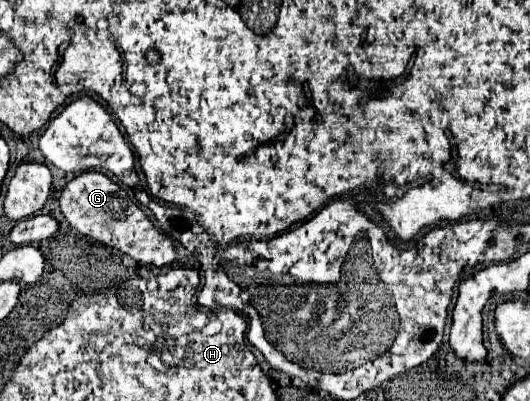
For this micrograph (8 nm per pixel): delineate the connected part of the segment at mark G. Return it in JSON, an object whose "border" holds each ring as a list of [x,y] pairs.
{"border":[[[86,171],[76,175],[64,185],[58,203],[66,221],[72,225],[72,229],[80,231],[82,235],[108,247],[114,247],[130,255],[138,263],[162,267],[174,261],[172,241],[152,225],[152,221],[136,205],[128,191],[122,185],[114,183],[108,175],[100,171]]]}

